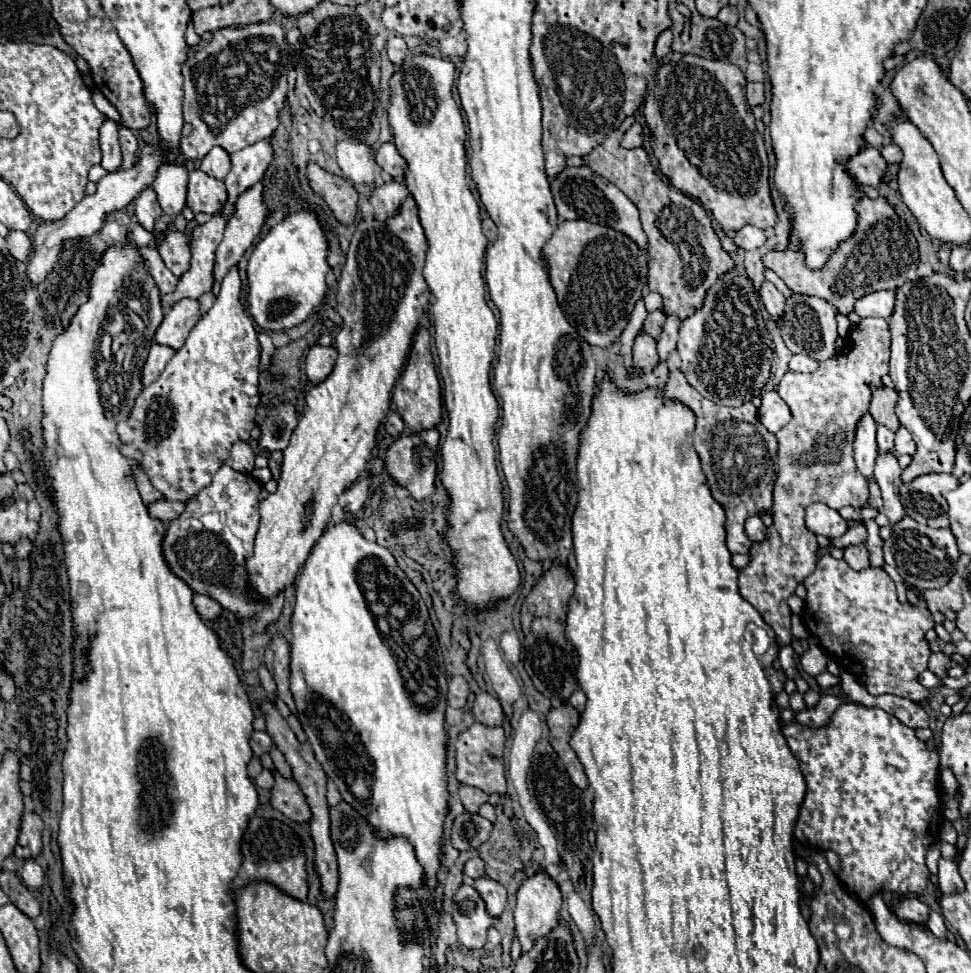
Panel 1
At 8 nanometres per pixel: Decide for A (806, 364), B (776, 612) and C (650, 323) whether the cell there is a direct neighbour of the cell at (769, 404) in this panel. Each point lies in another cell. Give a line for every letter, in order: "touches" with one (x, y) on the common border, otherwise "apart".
A: apart
B: touches (789, 410)
C: apart

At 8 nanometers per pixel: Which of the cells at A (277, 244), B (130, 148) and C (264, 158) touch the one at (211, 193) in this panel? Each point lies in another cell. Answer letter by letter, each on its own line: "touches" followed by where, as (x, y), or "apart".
A: apart
B: apart
C: touches (227, 194)

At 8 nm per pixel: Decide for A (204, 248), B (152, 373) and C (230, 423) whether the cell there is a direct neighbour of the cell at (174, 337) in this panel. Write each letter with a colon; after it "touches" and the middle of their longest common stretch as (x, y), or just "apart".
A: touches (181, 298)
B: touches (164, 344)
C: touches (189, 332)

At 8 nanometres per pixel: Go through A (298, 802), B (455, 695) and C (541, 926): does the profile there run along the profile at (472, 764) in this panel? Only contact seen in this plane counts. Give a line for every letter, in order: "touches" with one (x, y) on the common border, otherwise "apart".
A: apart
B: apart
C: apart

